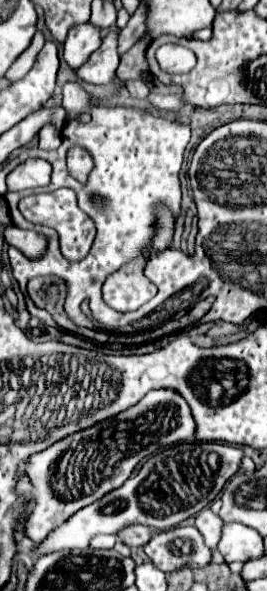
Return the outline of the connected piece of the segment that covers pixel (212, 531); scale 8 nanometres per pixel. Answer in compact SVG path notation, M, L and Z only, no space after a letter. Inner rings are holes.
M205 507L203 511L199 511L195 515L195 527L199 529L199 533L203 535L207 547L215 547L219 537L221 537L221 527L223 527L223 521L219 519L219 515L211 513L209 507Z

